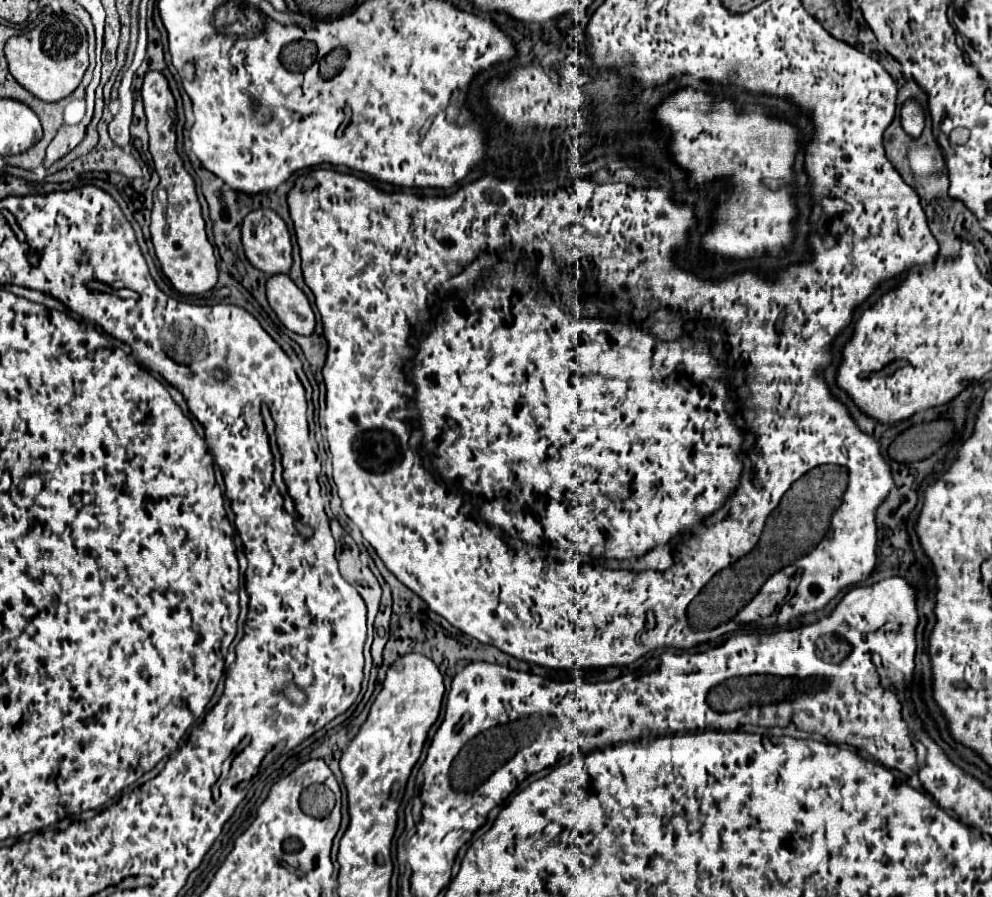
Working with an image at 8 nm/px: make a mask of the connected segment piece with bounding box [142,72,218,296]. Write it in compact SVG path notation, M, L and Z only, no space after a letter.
M148 72L144 76L142 84L142 100L146 118L148 118L148 134L150 134L150 154L154 158L154 166L158 176L162 178L156 192L154 192L154 208L151 209L150 233L151 241L156 250L156 258L162 266L162 273L168 279L171 286L181 295L202 295L214 288L218 280L218 266L216 266L216 256L214 248L208 242L206 236L206 226L200 210L200 202L196 196L196 186L192 176L184 170L184 164L176 152L176 132L174 132L174 120L176 120L176 102L174 96L168 88L166 78L160 72Z

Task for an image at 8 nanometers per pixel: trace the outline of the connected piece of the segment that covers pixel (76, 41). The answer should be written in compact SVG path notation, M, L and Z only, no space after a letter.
M62 14L52 16L36 24L34 30L14 36L6 42L6 60L10 66L12 76L36 98L44 102L58 102L70 96L88 68L88 42L86 42L86 28L80 24L76 16Z

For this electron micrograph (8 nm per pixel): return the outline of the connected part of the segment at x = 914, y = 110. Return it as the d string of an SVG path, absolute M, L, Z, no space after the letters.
M910 98L902 104L900 108L900 124L904 128L904 132L912 138L918 138L922 134L924 128L924 120L926 120L926 112L924 108L918 104L918 100Z

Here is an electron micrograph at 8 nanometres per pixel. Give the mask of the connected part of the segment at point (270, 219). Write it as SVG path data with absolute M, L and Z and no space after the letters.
M268 208L262 210L254 210L244 218L242 224L242 244L244 244L244 252L246 258L250 260L250 264L258 270L262 270L266 276L276 276L276 274L288 274L292 268L292 242L290 242L290 234L288 228L284 224L284 220Z

